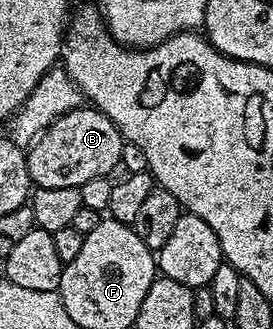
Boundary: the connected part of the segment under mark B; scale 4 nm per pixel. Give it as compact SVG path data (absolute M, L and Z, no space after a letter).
M80 106L67 111L42 133L26 151L26 169L34 187L43 189L60 189L62 187L79 188L92 178L108 177L115 168L119 168L123 158L124 139L116 126L106 114L94 106Z

